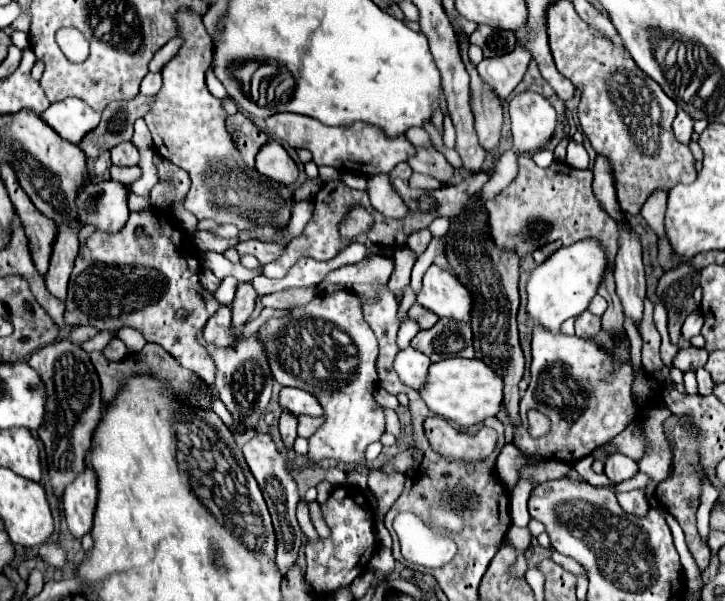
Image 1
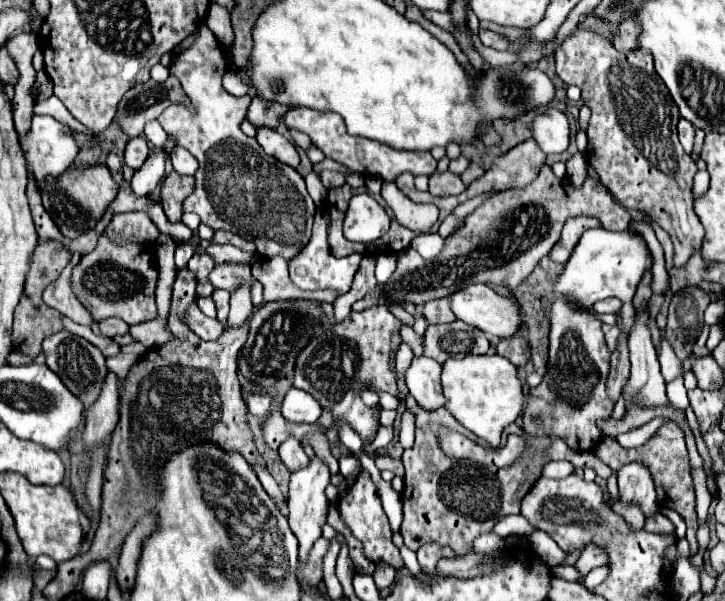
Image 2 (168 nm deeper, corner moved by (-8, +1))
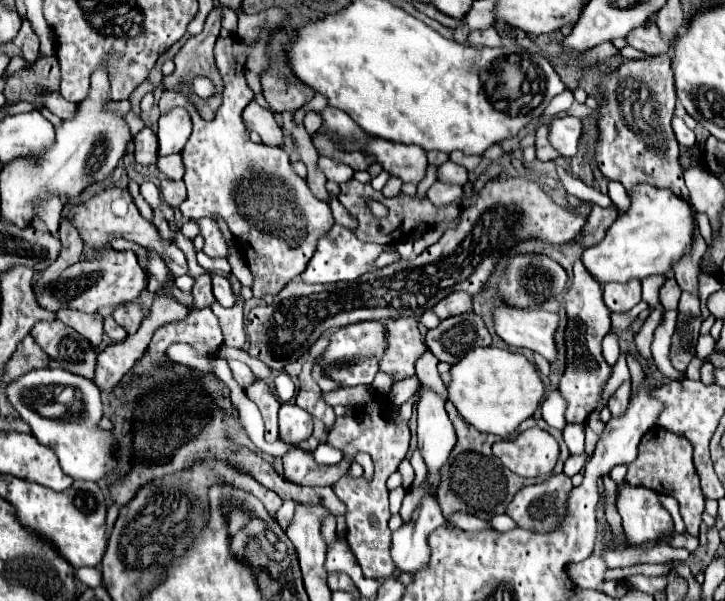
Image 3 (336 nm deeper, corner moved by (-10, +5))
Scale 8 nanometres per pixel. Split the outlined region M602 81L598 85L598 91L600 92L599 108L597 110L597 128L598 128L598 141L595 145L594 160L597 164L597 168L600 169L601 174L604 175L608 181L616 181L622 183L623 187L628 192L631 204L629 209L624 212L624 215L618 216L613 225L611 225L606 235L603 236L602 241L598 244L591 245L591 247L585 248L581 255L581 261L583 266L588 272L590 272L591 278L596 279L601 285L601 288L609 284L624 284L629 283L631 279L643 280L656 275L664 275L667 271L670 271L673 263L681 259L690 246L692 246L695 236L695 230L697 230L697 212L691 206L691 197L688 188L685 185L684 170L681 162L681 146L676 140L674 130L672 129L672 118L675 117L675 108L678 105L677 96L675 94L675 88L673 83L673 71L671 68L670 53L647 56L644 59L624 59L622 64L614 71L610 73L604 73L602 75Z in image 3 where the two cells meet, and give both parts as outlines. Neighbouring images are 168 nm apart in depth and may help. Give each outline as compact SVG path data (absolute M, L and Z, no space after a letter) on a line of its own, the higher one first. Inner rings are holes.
M670 53L647 56L644 59L624 59L622 64L610 73L602 75L598 85L600 92L597 110L598 141L595 145L594 160L601 174L608 181L622 183L631 194L637 186L647 185L672 191L678 198L691 204L691 197L685 185L684 170L681 162L681 146L672 129L672 118L678 105L673 83Z
M641 185L629 197L629 209L616 218L600 243L585 248L581 255L583 266L601 288L609 284L629 283L631 279L664 275L692 246L698 229L696 210L672 191Z

